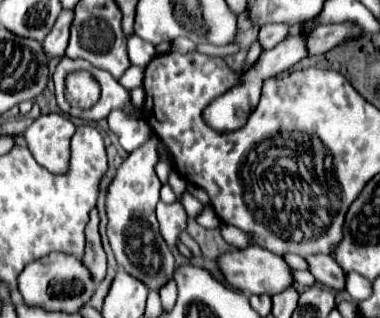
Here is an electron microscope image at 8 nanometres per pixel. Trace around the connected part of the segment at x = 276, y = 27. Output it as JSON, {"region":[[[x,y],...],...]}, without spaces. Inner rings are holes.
{"region":[[[265,24],[259,32],[259,42],[263,44],[263,50],[273,48],[281,40],[285,40],[289,34],[289,24]]]}

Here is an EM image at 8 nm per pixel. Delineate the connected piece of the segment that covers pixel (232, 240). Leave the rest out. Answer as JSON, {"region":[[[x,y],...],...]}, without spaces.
{"region":[[[223,224],[220,231],[224,240],[238,249],[247,248],[251,245],[251,235],[234,226]]]}

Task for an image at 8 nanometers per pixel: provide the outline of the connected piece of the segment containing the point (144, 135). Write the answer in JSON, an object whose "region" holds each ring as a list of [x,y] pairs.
{"region":[[[113,110],[107,116],[107,122],[109,122],[109,128],[117,134],[119,144],[127,154],[137,150],[151,134],[151,128],[141,118],[129,116],[125,114],[125,110]]]}

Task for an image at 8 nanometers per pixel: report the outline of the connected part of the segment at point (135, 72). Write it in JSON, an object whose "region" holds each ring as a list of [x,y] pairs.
{"region":[[[133,66],[125,72],[125,76],[119,78],[119,84],[121,84],[127,92],[131,92],[133,88],[139,88],[141,82],[143,82],[143,70],[141,70],[141,68],[133,68]]]}

